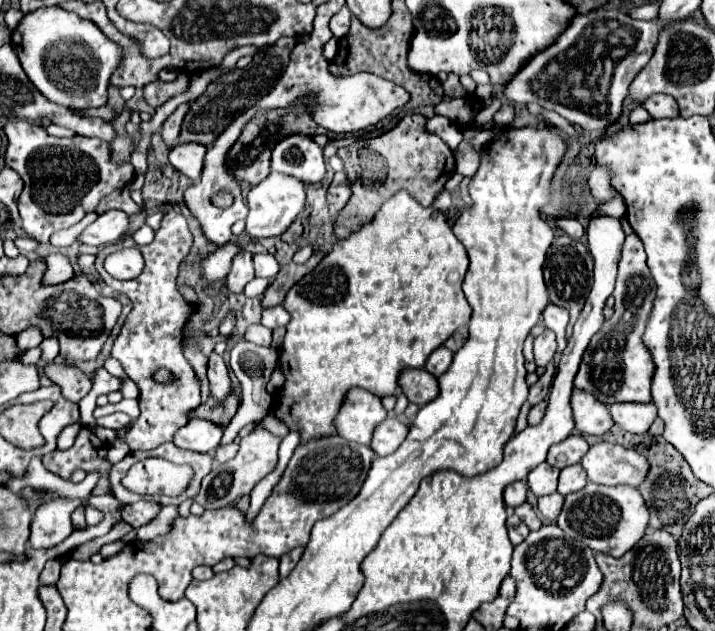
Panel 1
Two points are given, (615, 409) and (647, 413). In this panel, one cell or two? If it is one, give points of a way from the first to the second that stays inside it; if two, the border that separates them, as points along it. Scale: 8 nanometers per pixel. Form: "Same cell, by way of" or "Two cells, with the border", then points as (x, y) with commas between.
Same cell, by way of (631, 410)

